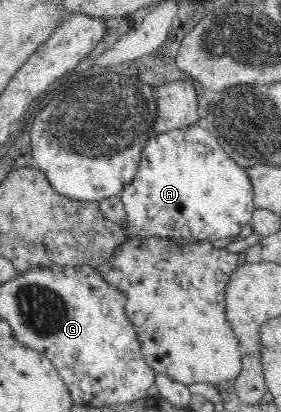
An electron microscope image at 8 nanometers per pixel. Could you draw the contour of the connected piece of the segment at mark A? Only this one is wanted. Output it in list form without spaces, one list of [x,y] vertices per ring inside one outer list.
[[[198,124],[152,135],[141,152],[132,184],[119,196],[126,210],[126,221],[120,228],[130,238],[183,237],[214,241],[238,236],[242,227],[250,224],[252,213],[256,209],[253,204],[253,186],[245,168],[238,166],[219,145],[217,138]]]

